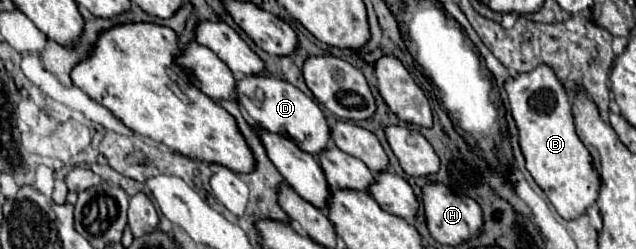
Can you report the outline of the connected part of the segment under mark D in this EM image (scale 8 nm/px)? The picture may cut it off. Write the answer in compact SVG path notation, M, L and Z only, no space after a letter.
M252 75L238 81L238 103L262 129L292 139L302 151L310 155L320 155L330 145L330 127L318 103L278 77Z

